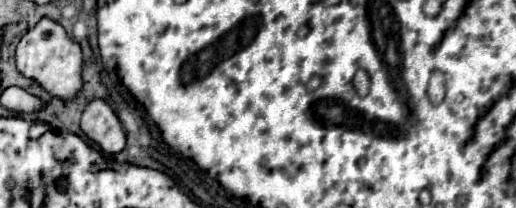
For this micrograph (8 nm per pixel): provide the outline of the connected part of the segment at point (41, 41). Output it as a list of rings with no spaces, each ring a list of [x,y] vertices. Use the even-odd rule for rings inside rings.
[[[42,18],[32,30],[28,30],[16,46],[16,66],[26,76],[36,80],[52,98],[78,98],[82,92],[82,50],[74,42],[64,26],[50,18]]]

